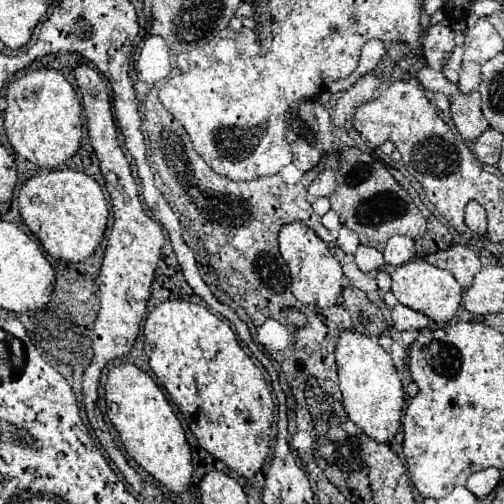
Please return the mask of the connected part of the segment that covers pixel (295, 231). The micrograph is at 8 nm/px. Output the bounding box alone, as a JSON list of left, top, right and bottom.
[278,222,342,308]

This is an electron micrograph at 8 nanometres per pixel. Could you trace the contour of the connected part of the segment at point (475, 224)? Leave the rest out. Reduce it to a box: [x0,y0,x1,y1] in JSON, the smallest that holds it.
[466,202,486,236]

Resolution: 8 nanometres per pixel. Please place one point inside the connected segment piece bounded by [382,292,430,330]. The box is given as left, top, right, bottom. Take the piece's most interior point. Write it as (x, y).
(404, 318)

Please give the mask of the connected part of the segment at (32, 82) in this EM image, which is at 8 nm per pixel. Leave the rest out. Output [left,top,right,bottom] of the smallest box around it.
[6,68,83,168]

